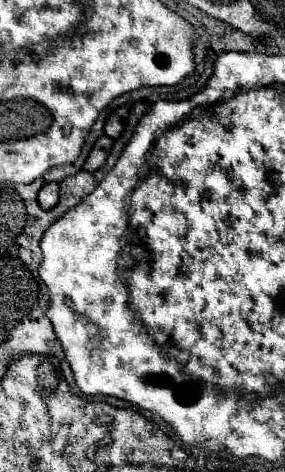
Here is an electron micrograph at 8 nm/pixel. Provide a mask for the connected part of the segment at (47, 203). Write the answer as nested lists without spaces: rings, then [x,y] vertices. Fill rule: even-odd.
[[[45,183],[37,197],[39,197],[39,205],[43,209],[53,209],[59,201],[59,183]]]

